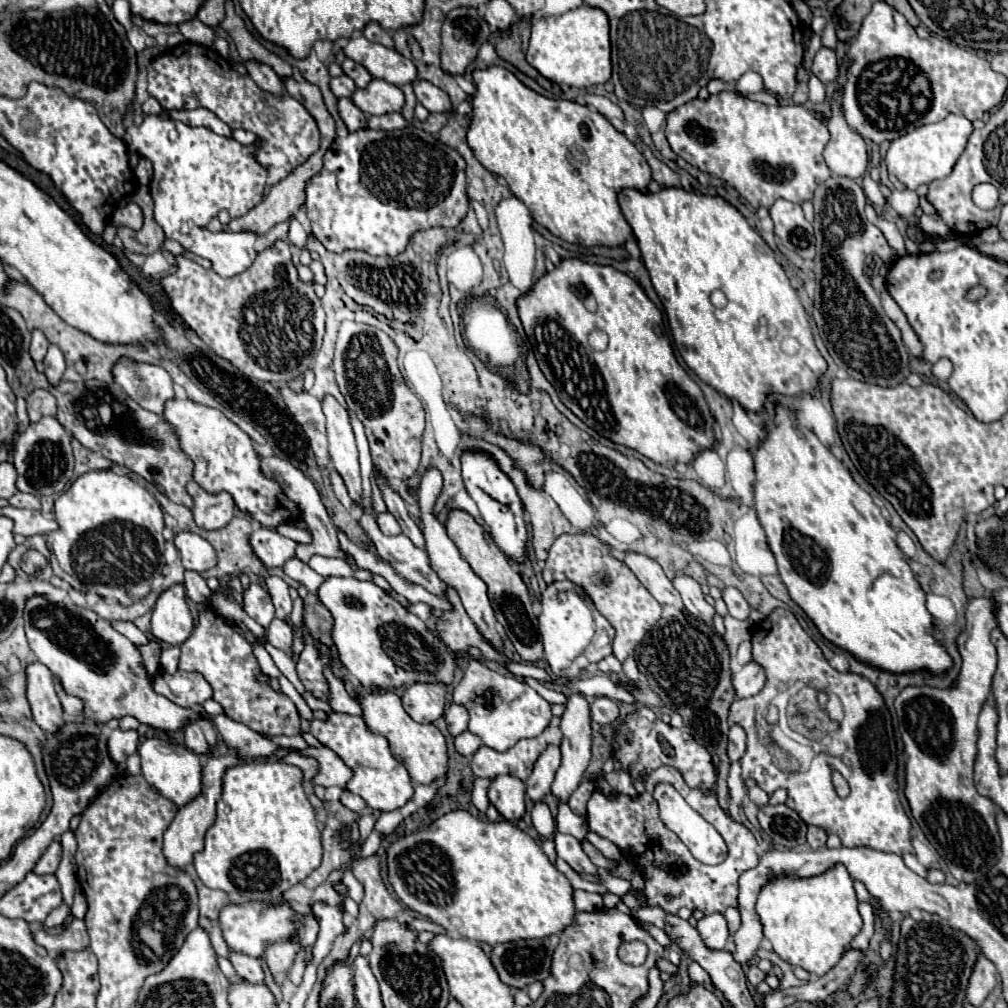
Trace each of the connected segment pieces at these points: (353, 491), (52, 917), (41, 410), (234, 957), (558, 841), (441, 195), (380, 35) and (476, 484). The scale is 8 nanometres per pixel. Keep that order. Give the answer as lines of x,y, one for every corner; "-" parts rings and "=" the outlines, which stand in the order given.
325,395
321,401
323,413
327,417
327,439
329,439
329,455
335,463
335,469
345,479
349,495
357,505
361,505
361,473
359,473
359,457
355,435
349,423
349,415
345,407
333,397
=
63,903
58,908
51,911
51,913
47,916
44,924
47,927
60,926
68,917
69,913
69,908
=
35,389
33,393
27,395
27,411
29,411
31,421
37,421
45,415
55,417
55,413
57,413
55,397
45,389
=
229,951
229,961
243,979
251,983
263,983
263,969
259,965
259,959
253,959
251,955
241,955
239,951
=
555,831
553,835
555,851
561,859
565,859
577,873
597,873
597,867
589,861
589,857
583,853
581,843
573,835
565,835
=
403,127
393,131
359,129
347,137
337,137
325,153
325,165
319,175
307,183
307,209
311,219
311,233
329,249
365,249
371,255
395,257
401,253
409,237
419,229
455,227
467,215
467,163
449,145
435,139
431,133
417,127
=
369,23
365,29
363,29
363,35
373,41
373,43
381,43
385,47
393,47
393,39
391,35
379,25
379,23
=
483,449
463,451
461,453
461,469
463,469
465,489
477,503
479,513
483,515
485,523
491,527
495,543
509,559
521,563
525,557
527,531
525,531
525,521
523,521
523,505
517,495
517,489
513,487
513,481
499,469
499,463
493,459
493,455

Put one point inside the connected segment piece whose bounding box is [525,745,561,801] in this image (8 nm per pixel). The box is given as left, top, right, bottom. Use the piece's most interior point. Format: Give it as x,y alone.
539,783

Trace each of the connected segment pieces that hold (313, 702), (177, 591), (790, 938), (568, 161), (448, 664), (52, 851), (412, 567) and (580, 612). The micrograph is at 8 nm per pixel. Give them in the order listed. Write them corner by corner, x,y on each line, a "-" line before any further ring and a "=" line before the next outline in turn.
305,691
302,697
312,711
316,710
323,710
325,712
332,711
331,707
329,707
329,704
326,701
316,698
308,691
=
181,583
171,585
157,599
151,619
151,635
161,643
183,643
195,627
193,613
=
837,863
821,875
813,877
797,877
797,875
777,875
769,879
757,901
757,915
763,925
763,935
771,941
773,951
787,963
795,967
803,967
813,975
825,975
843,955
843,949
849,941
859,933
863,921
857,911
857,897
853,889
853,879
847,873
845,865
=
493,65
473,71
475,93
471,97
471,123
467,131
467,143
473,149
477,161
491,173
503,175
511,193
519,197
531,211
533,219
549,229
553,235
569,243
585,247
593,245
623,245
631,239
631,227
627,225
619,203
617,191
623,187
635,187
647,191
651,181
651,169
637,147
617,131
605,115
591,111
571,99
547,99
537,91
521,83
509,69
=
327,577
317,597
333,615
333,643
341,663
361,681
363,687
405,687
417,681
443,683
453,681
455,657
449,647
435,639
425,623
401,607
381,587
355,577
=
53,841
47,851
41,855
41,859
37,861
35,865
35,873
37,875
45,875
45,873
55,873
57,871
57,865
59,865
59,859
61,859
61,845
59,841
=
363,511
359,525
367,533
371,543
375,545
381,559
385,559
399,575
403,575
405,579
425,587
433,595
445,593
447,587
437,577
437,573
431,569
427,553
423,549
415,547
413,541
405,533
399,533
399,535
393,535
393,537
383,535
379,531
379,527
375,525
375,517
369,515
369,511
=
555,581
547,585
541,593
541,615
539,615
539,631
545,645
545,659
555,677
561,679
575,679
589,663
599,661
601,657
593,655
591,641
595,635
595,621
589,601
581,593
575,583
569,581

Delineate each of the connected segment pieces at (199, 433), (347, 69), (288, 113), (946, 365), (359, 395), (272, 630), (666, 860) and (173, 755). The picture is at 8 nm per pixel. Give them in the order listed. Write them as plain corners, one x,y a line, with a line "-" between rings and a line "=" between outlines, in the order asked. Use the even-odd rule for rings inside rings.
173,397
165,401
163,419
179,437
181,449
193,459
193,477
203,489
211,493
227,491
233,497
235,505
243,513
249,513
253,519
257,519
263,527
275,527
279,523
295,521
301,517
297,505
293,501
287,501
277,481
263,477
263,473
259,471
259,455
253,447
251,437
243,433
235,423
231,423
221,411
199,405
191,399
=
345,59
345,61
341,63
341,67
343,67
343,73
345,73
347,77
351,77
357,87
365,87
365,85
373,79
363,65
359,65
359,63
351,61
351,59
=
181,43
167,49
147,67
147,91
165,109
205,107
231,129
245,129
261,137
257,161
263,167
285,167
293,171
319,147
319,129
309,111
291,95
269,95
249,75
241,75
211,47
=
941,359
941,361
937,361
935,365
933,365
933,375
939,379
939,381
947,381
949,379
949,375
951,375
951,363
947,361
947,359
=
355,321
341,323
333,371
347,407
357,413
365,427
373,465
389,481
403,481
415,475
421,457
421,435
425,429
423,405
405,385
397,365
397,353
399,349
395,341
375,325
=
273,619
269,629
267,629
267,639
273,647
285,651
287,655
291,653
291,641
293,641
293,633
291,633
291,625
285,623
283,619
=
659,767
655,769
647,783
647,793
639,795
635,799
629,799
625,795
617,795
617,799
613,797
605,797
601,791
595,791
587,803
587,825
591,831
599,833
601,837
617,843
617,847
621,847
621,851
631,857
639,869
647,875
645,881
645,895
649,905
661,905
667,913
677,913
681,907
687,909
701,909
705,915
717,911
723,913
729,905
737,905
737,879
743,871
751,869
757,865
757,841
751,835
751,831
747,827
743,827
741,823
733,821
731,817
727,817
723,813
723,809
717,803
715,795
707,795
699,789
691,789
687,787
687,783
681,779
681,773
675,771
673,767
-
657,783
669,783
673,785
681,797
703,817
707,819
725,839
727,847
729,847
729,855
723,863
719,865
705,865
699,863
691,851
683,845
683,841
665,825
661,823
659,811
657,811
657,803
653,803
651,795
653,795
653,787
-
665,895
671,895
673,901
665,901
=
149,737
139,745
139,757
141,757
141,773
147,779
147,783
157,793
171,799
177,807
183,807
201,791
201,761
187,747
177,745
169,739

